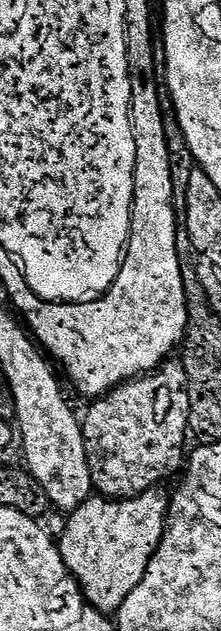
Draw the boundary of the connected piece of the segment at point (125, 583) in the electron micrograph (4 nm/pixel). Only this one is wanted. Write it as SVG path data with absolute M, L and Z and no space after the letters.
M144 490L129 499L109 499L100 494L84 501L75 512L67 517L64 537L59 537L58 547L66 566L80 582L87 599L92 600L97 609L105 614L119 613L129 594L139 586L148 573L150 562L162 542L166 521L170 516L170 504L156 492Z

